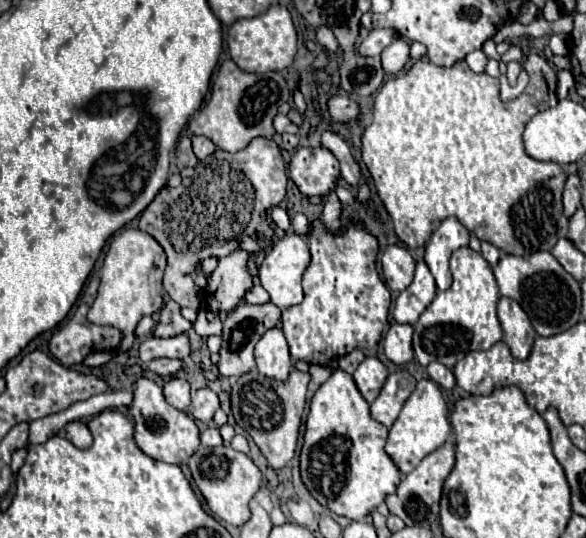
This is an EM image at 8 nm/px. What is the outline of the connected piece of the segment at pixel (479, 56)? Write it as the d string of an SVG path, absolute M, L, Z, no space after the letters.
M476 50L476 52L470 52L468 54L468 66L474 70L474 72L484 72L484 66L486 66L486 54L482 50Z

